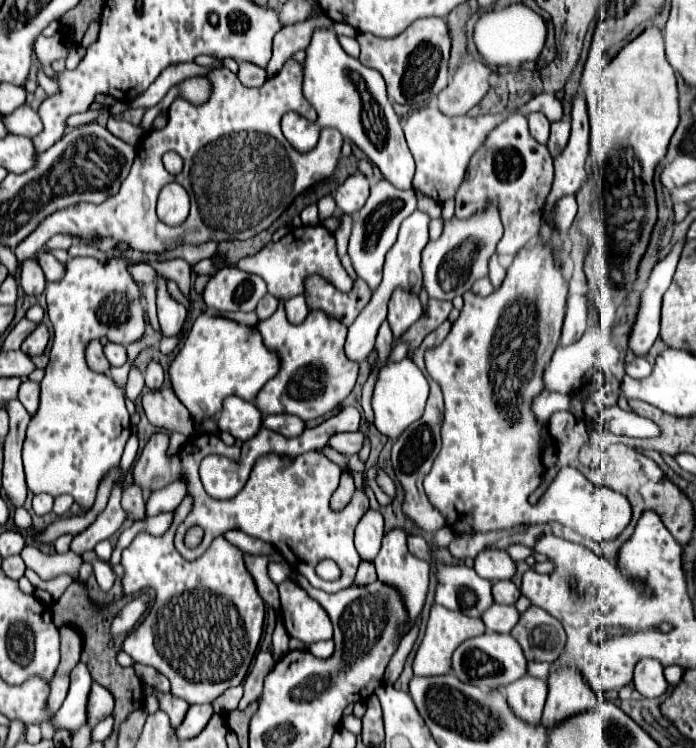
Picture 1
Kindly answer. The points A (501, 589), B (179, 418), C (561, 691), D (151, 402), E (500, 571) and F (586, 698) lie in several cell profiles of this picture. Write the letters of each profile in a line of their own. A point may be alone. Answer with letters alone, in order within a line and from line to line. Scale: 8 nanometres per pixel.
A
B D
C F
E

